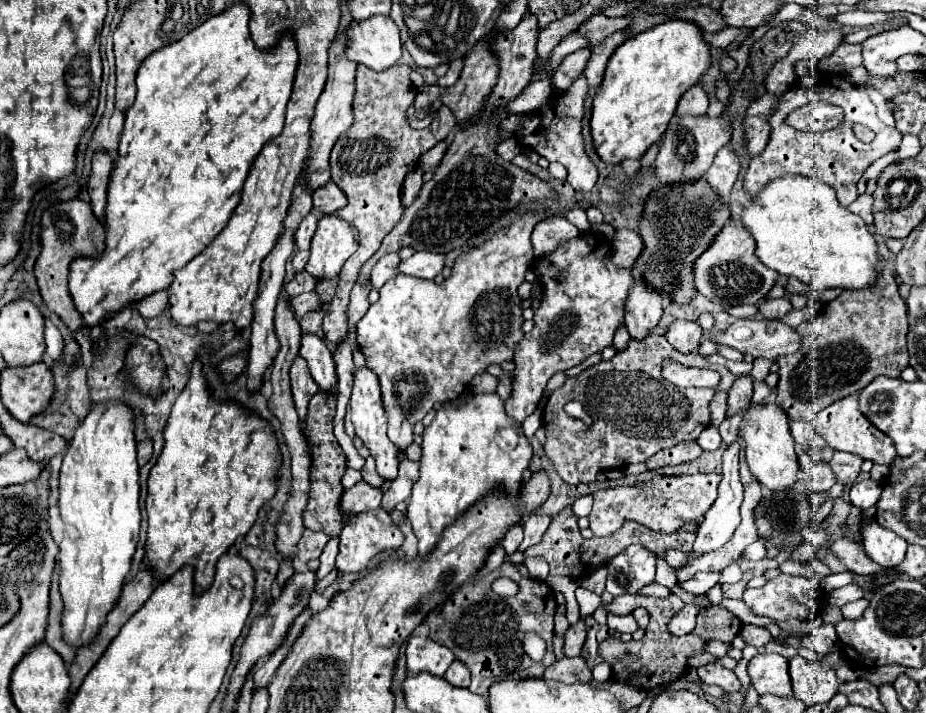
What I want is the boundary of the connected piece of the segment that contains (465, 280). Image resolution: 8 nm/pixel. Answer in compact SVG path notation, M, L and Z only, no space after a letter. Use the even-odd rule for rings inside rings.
M521 216L515 222L491 236L481 246L461 254L453 266L451 278L435 284L433 280L423 280L415 276L399 274L387 280L379 290L379 300L369 306L367 314L357 324L357 344L365 356L367 366L379 376L383 406L389 416L389 440L407 450L413 444L413 428L423 416L439 402L449 402L457 398L471 380L485 372L491 364L503 364L513 360L515 348L525 336L523 326L523 300L517 292L519 284L525 280L525 272L533 262L531 232L543 216Z

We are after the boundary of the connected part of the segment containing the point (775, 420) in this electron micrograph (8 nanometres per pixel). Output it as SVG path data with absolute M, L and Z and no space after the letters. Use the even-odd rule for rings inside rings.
M763 404L763 406L751 406L745 414L745 420L739 428L739 436L745 442L745 460L753 474L753 478L767 486L769 490L787 490L793 488L797 482L797 454L793 446L793 436L789 430L789 420L777 404Z

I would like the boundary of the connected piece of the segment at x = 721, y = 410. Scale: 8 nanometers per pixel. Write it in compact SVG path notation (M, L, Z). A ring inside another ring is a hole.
M717 394L711 404L711 424L719 426L727 414L727 394Z

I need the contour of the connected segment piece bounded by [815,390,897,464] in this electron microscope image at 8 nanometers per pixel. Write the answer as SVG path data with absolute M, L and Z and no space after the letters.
M853 392L847 398L841 398L833 404L829 404L827 408L823 408L817 418L815 418L815 432L833 448L833 450L841 450L841 452L853 452L857 456L861 456L863 460L871 460L875 464L891 464L897 456L893 442L881 432L877 430L865 416L861 416L859 412L859 392Z

